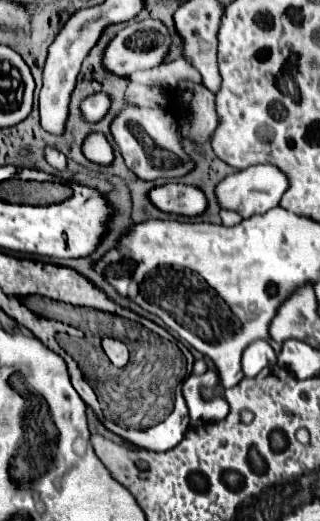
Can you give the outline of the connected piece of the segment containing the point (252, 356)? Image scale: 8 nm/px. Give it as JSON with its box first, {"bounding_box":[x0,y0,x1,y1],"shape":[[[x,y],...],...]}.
{"bounding_box":[241,342,277,376],"shape":[[[253,342],[245,348],[241,366],[245,376],[257,376],[265,367],[272,367],[276,364],[277,355],[267,342]]]}

